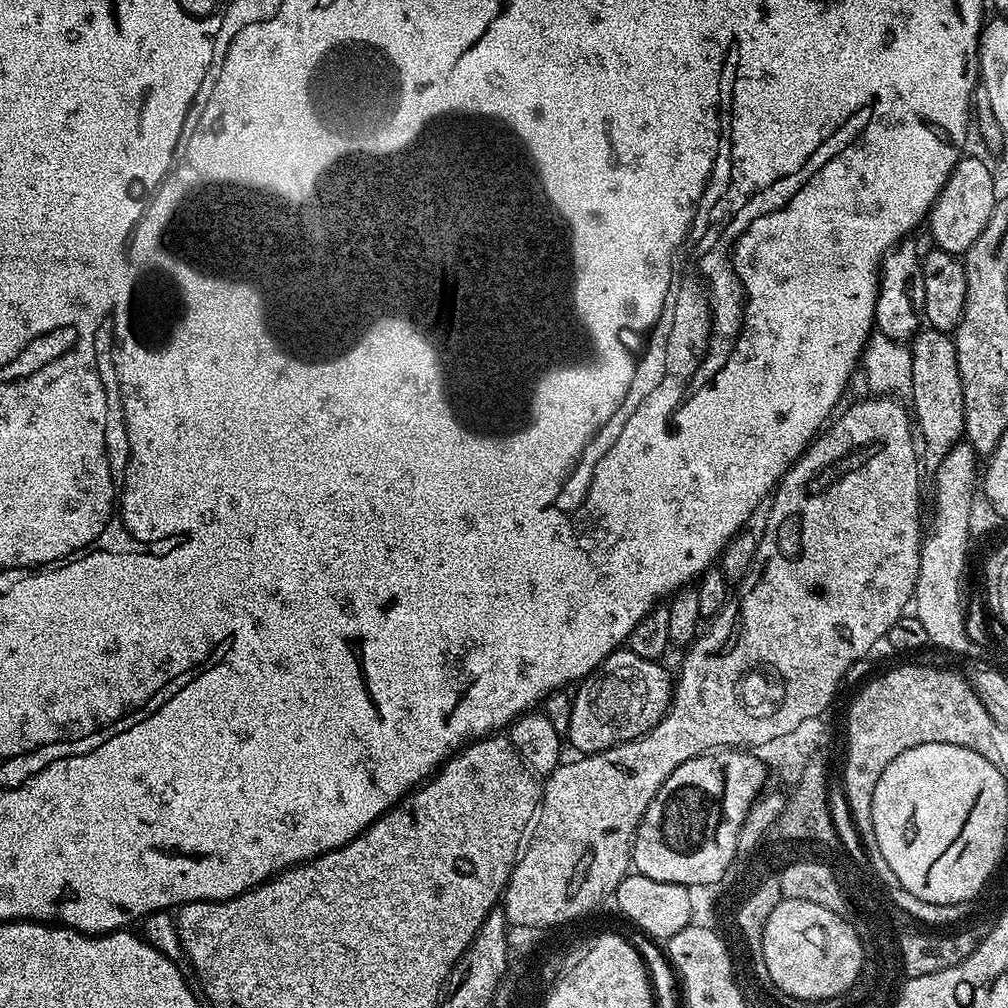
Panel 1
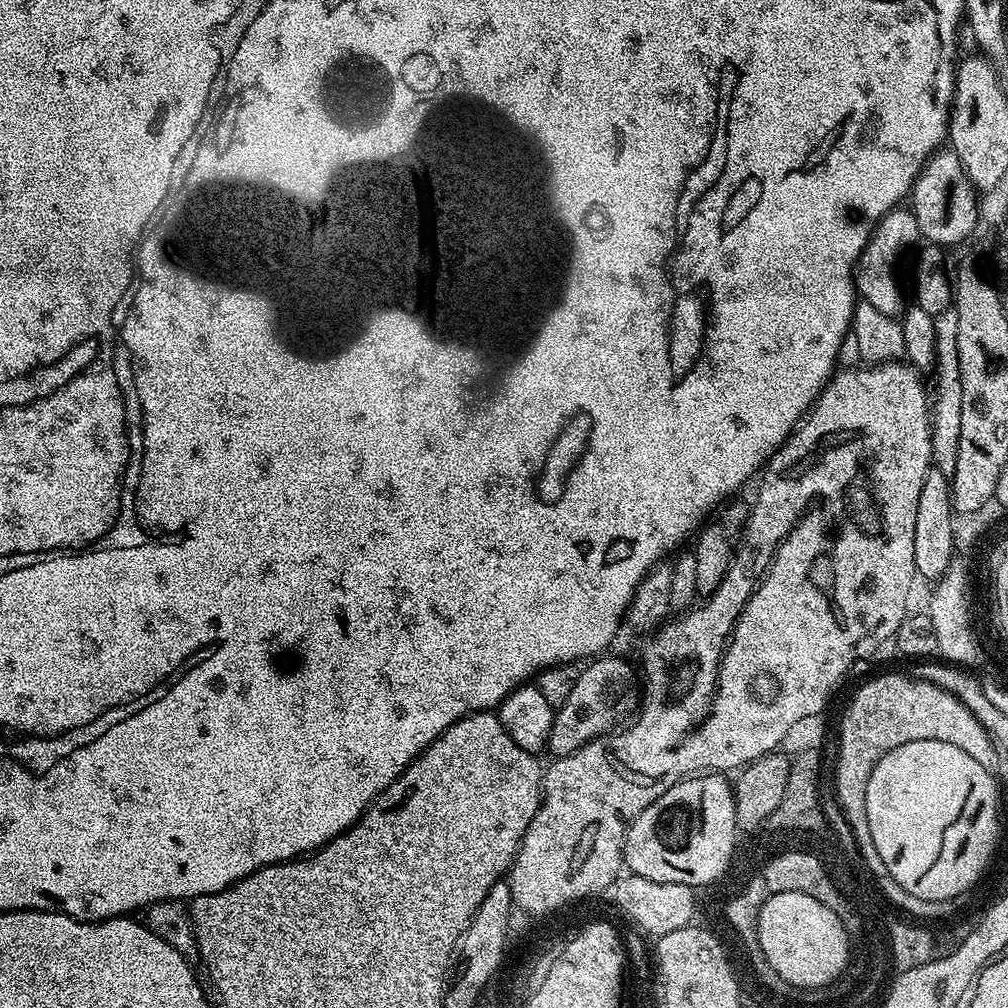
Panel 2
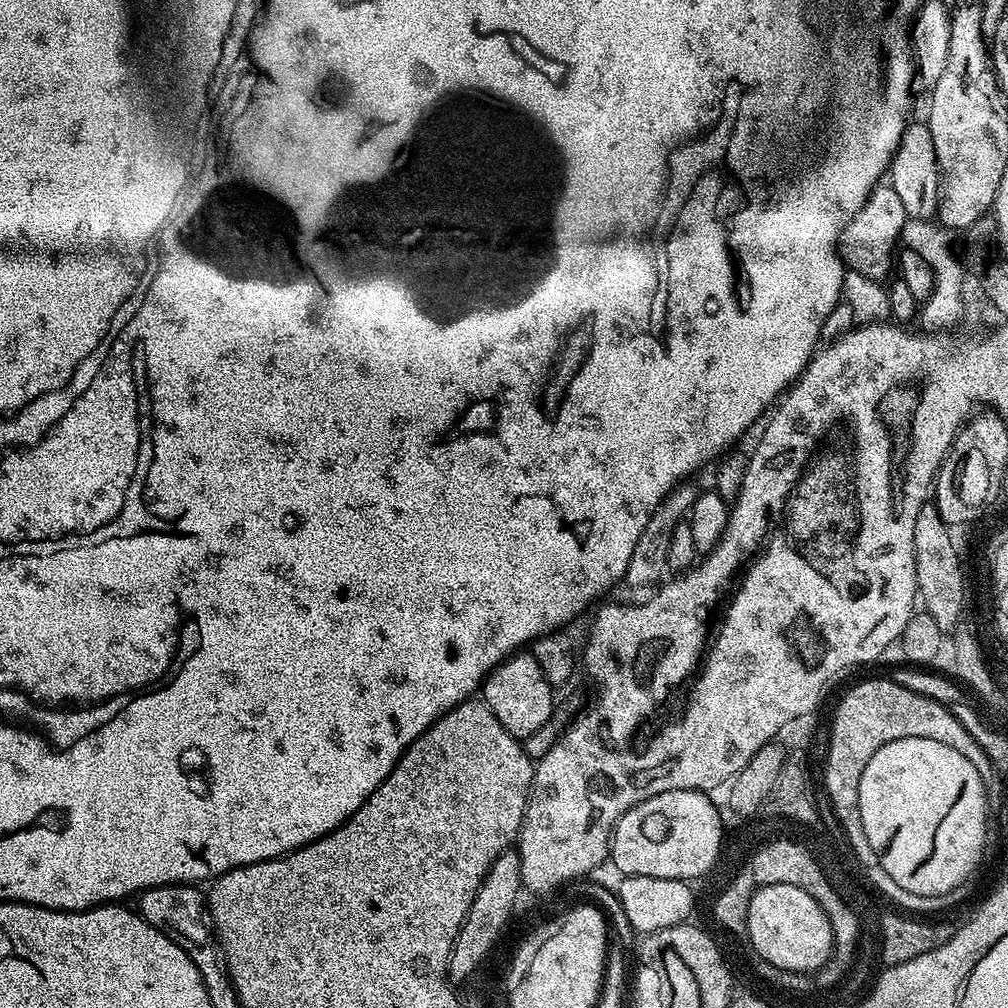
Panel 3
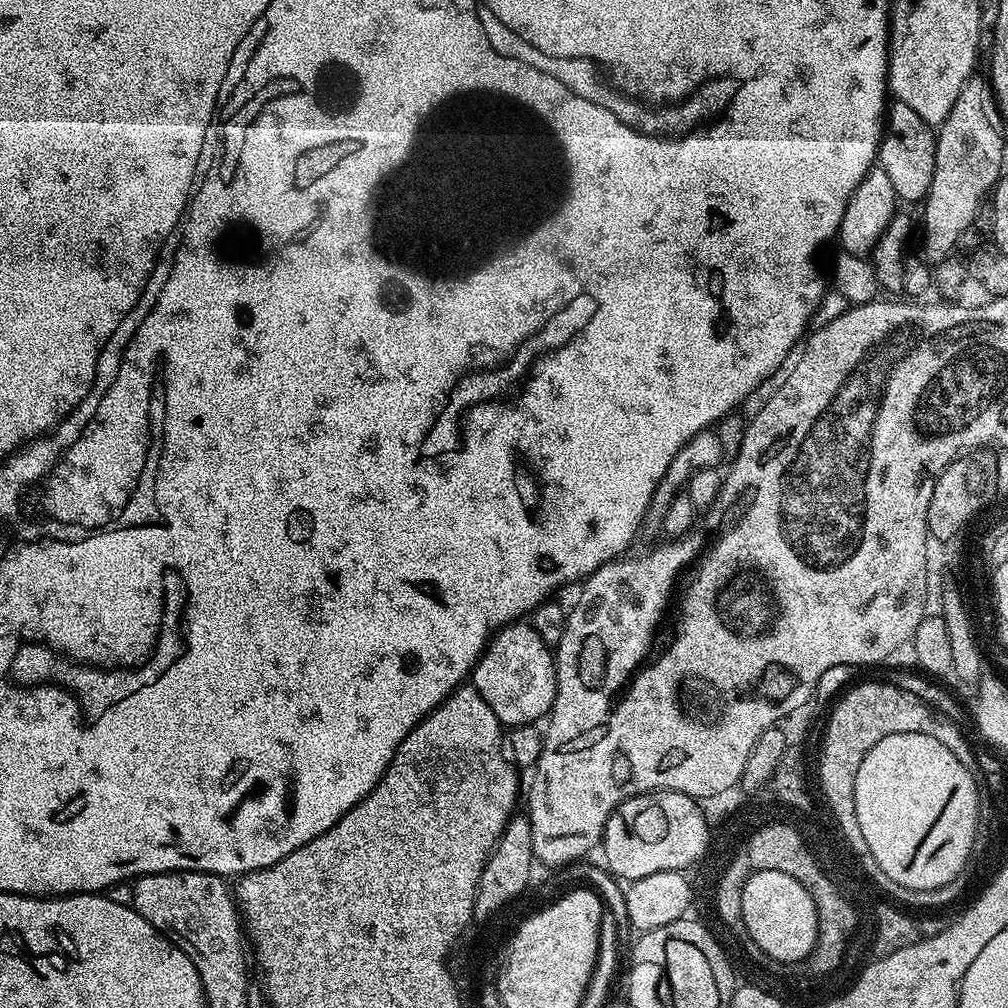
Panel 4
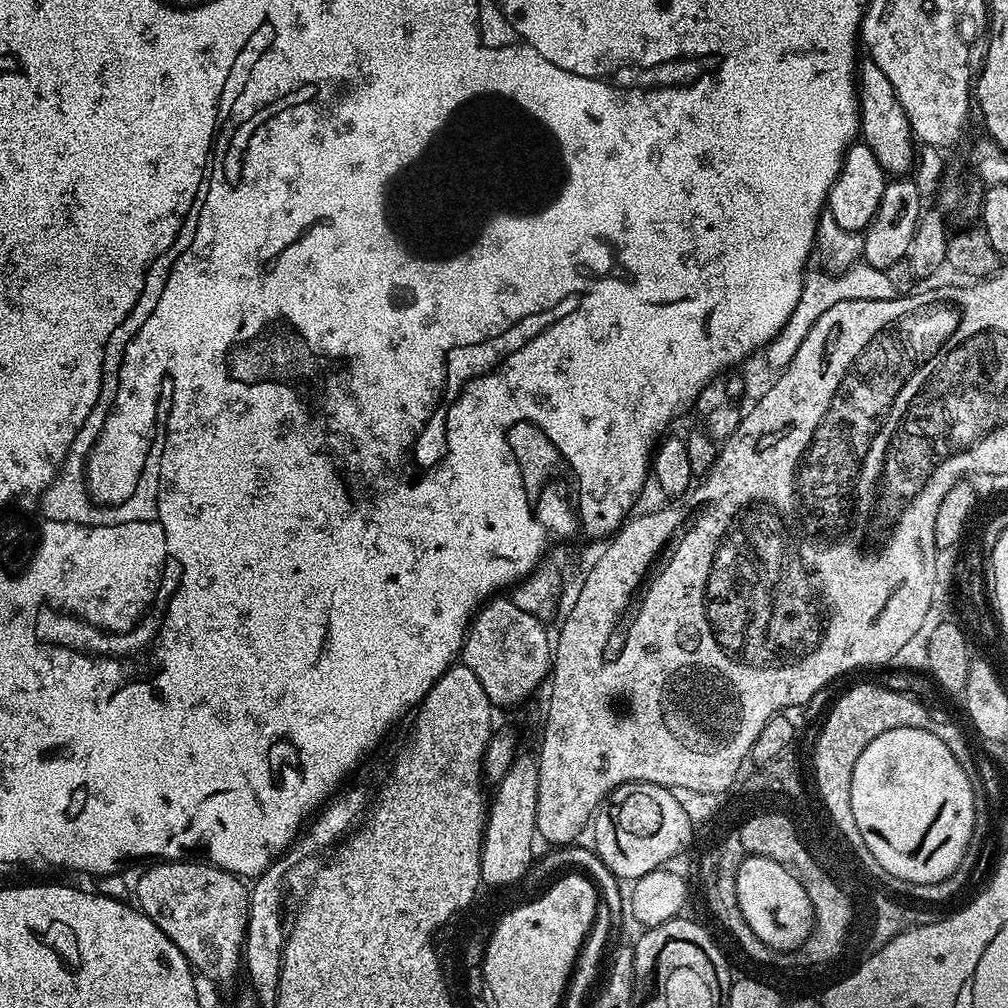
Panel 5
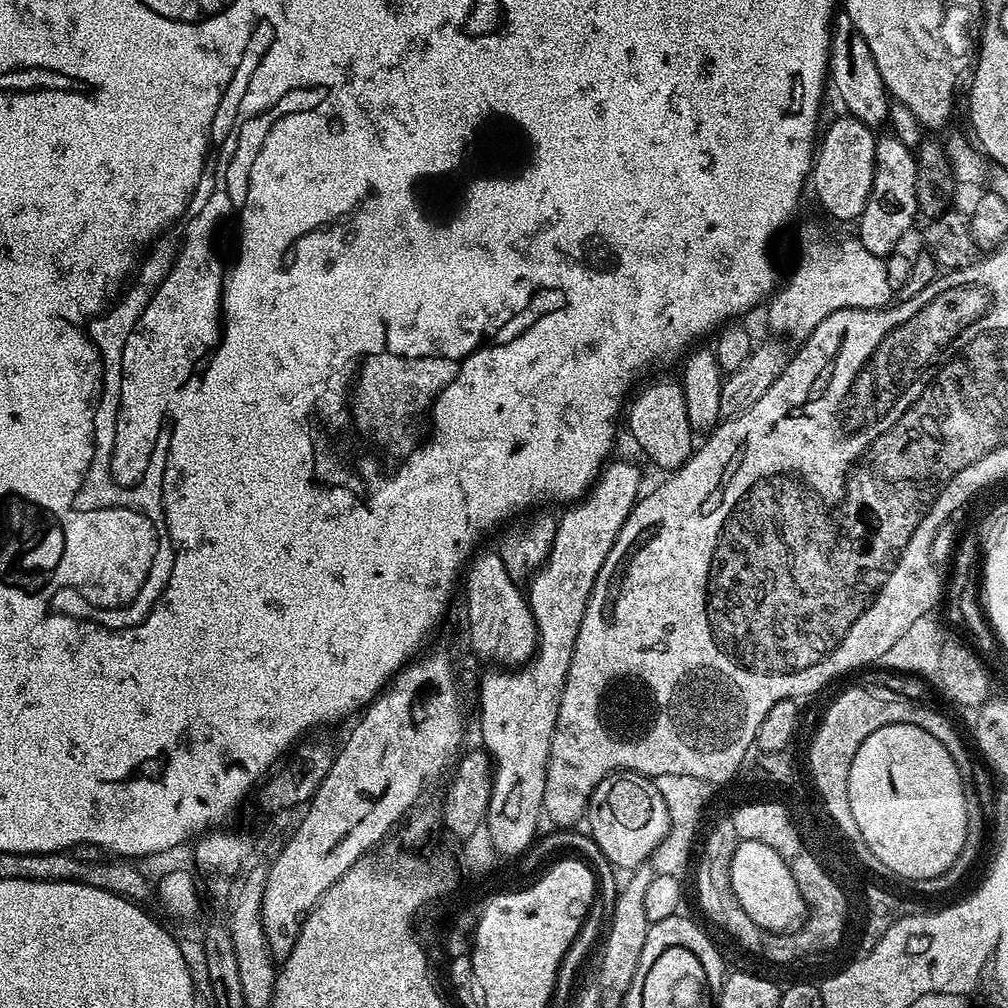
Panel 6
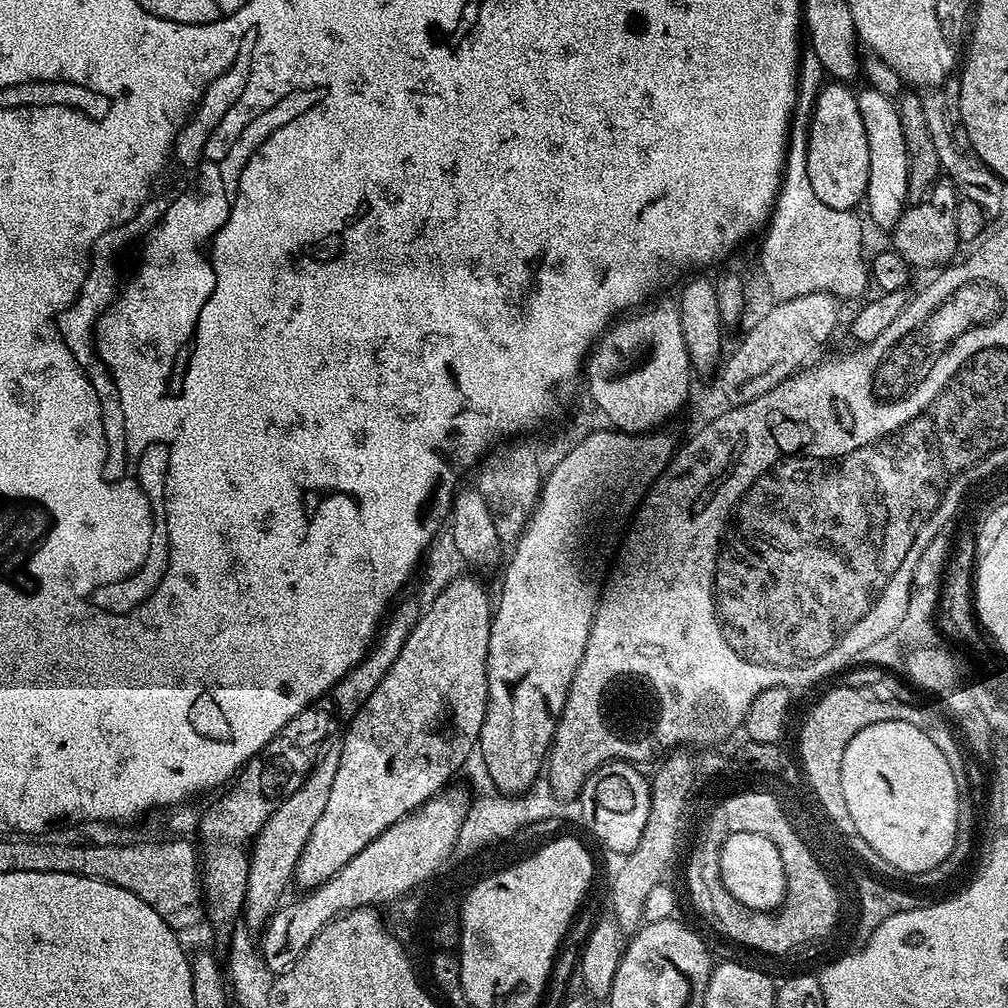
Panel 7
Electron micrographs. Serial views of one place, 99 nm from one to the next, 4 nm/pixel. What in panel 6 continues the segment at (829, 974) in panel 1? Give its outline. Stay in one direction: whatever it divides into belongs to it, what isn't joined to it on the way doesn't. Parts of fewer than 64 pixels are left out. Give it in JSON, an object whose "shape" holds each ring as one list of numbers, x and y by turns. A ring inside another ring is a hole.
{"shape":[[741,840,734,850,730,882,738,902,742,902,742,910,746,910,748,917,758,922,758,926,771,932,794,932,804,924,808,908,798,890,798,882,794,882,790,866,786,866,786,862,782,862,782,858,774,854,770,846,762,846,762,842,753,840]]}

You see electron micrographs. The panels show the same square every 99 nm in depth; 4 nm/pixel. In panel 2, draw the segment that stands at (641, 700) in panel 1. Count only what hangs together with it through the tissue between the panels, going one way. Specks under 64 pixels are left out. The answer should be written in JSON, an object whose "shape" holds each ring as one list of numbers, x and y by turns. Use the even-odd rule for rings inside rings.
{"shape":[[601,655,580,668,580,677,574,683,571,693,567,695,566,702,555,709,547,747,549,753,553,752,553,757,569,756,584,744,600,736,609,735,617,727,616,720,622,719,623,716,631,717,637,711,637,669,632,669,620,656,608,655]]}

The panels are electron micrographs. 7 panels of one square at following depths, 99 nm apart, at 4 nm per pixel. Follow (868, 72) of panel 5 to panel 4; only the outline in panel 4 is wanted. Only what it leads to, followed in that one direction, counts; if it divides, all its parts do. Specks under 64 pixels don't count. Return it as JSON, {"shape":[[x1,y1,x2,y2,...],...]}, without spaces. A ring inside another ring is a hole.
{"shape":[[893,99,886,108,886,131,880,142,878,167,886,170,886,175,893,184,897,197,901,201,923,201,931,188,935,172,937,133,933,125,928,124,906,102]]}

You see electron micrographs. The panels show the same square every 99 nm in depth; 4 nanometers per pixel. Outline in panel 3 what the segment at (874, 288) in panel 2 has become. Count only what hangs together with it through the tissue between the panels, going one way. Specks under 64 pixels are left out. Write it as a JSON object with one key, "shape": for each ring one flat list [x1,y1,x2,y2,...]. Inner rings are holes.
{"shape":[[881,183,872,192,863,210,852,219,852,224,840,235,838,251,841,260,851,271,862,274,866,278,881,282,887,281,888,271,891,268,893,271,894,268,894,257,901,243,899,240,904,232,904,223,909,223,909,220,906,206,902,206,902,198,898,198,891,183]]}

